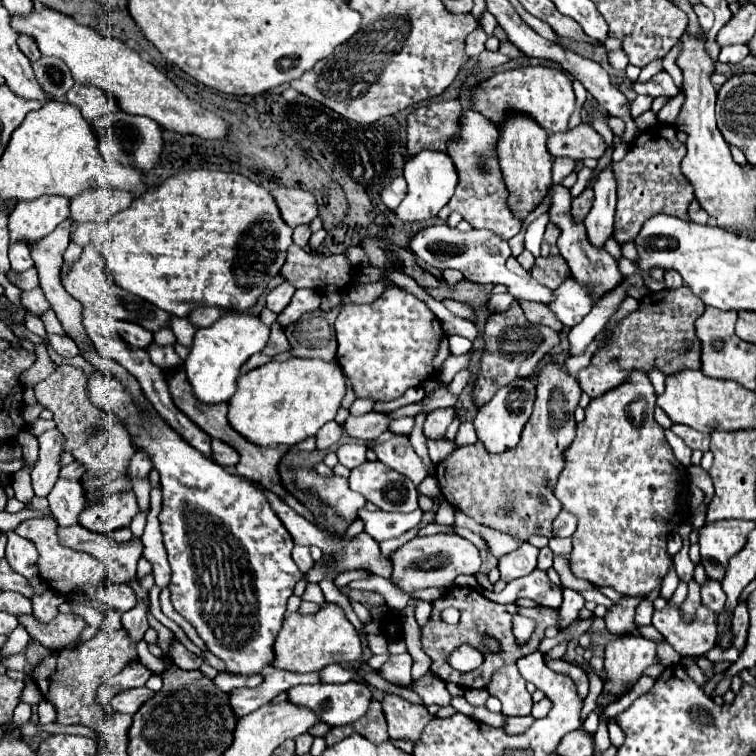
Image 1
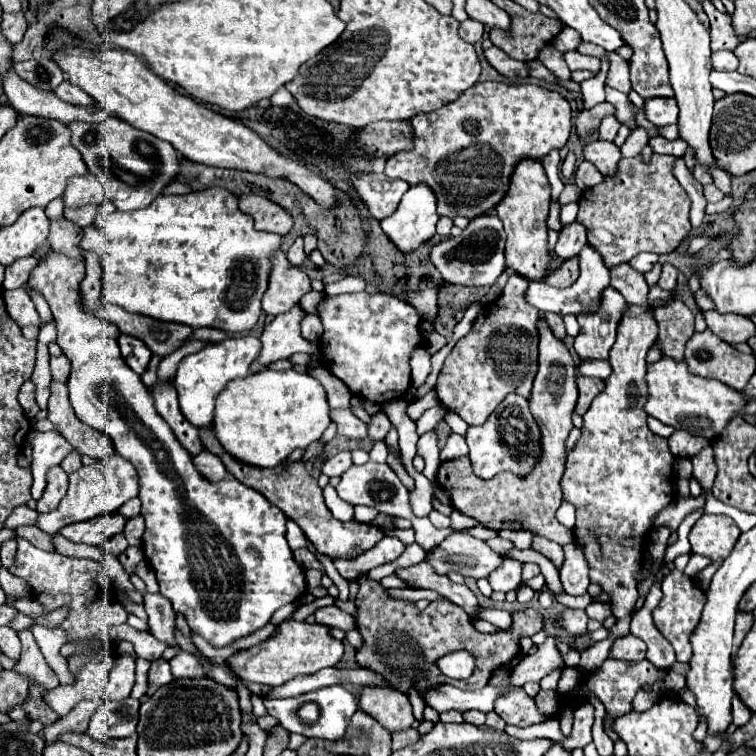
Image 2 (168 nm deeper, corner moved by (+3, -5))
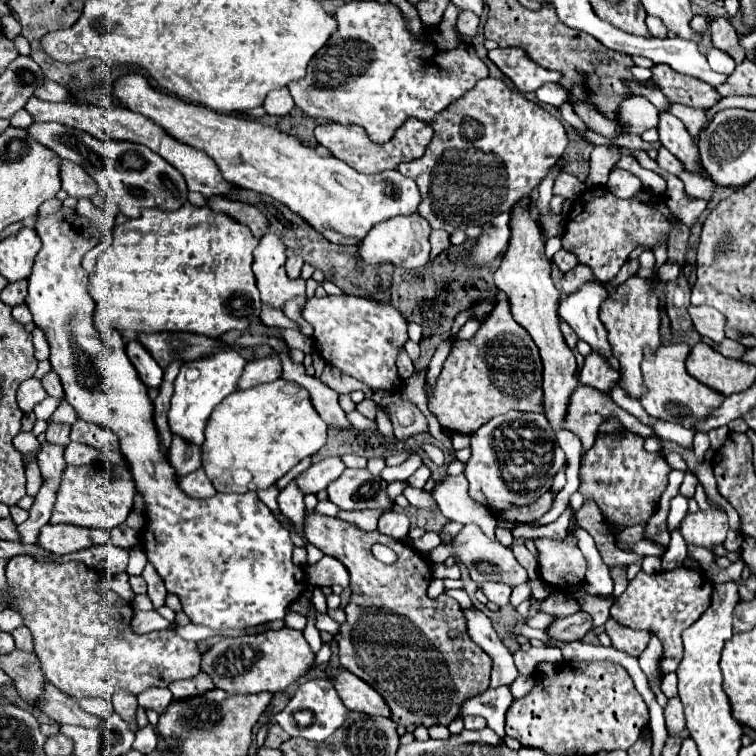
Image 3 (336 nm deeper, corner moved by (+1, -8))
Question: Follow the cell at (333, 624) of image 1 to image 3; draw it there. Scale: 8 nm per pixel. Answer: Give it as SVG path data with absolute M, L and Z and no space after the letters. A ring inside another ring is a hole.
M294 629L266 631L252 637L222 639L202 653L200 669L210 675L214 685L230 695L252 695L252 693L278 693L288 689L294 681L308 673L314 661L304 635Z

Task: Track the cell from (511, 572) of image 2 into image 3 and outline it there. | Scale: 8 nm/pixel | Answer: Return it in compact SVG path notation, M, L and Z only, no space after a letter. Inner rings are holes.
M484 583L480 589L488 597L488 601L496 603L498 607L504 607L508 603L510 593L512 593L512 589L508 585L504 585L504 583Z

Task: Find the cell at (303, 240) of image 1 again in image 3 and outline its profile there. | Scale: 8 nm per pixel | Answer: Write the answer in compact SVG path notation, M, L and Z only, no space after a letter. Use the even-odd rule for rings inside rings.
M296 255L294 257L288 257L288 261L286 261L286 275L290 279L296 279L300 275L302 265L304 265L304 261L300 257L296 257Z

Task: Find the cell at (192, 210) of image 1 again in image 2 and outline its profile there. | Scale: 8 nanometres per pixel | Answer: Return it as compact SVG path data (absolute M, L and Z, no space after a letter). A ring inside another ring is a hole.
M206 188L206 190L198 190L198 192L188 192L188 194L172 194L172 196L158 196L148 208L144 210L134 210L134 212L112 212L106 216L104 226L104 240L108 240L108 248L104 248L100 252L100 264L102 264L102 296L112 302L122 306L128 312L136 312L136 314L146 314L150 318L156 320L164 320L164 322L178 322L178 324L186 324L190 328L202 328L202 326L212 326L212 328L222 328L228 332L248 332L252 330L252 326L258 322L260 314L262 314L262 296L266 292L266 284L270 278L270 266L272 266L272 256L274 252L280 252L282 248L282 240L284 236L280 234L272 234L272 232L258 232L254 230L254 222L250 220L250 216L246 216L240 208L238 208L238 196L232 194L226 188Z

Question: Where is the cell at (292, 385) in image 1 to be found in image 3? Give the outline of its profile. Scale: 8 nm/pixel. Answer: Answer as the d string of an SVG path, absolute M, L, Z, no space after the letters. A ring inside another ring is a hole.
M276 379L246 391L228 395L208 419L204 431L202 469L218 493L248 493L274 485L304 457L314 455L326 443L326 423L310 403L306 389L292 381ZM246 469L252 475L248 485L234 483L234 471Z

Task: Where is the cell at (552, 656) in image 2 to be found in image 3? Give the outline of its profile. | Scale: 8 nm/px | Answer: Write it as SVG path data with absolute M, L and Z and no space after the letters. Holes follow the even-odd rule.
M498 687L498 689L488 689L478 697L472 697L468 701L464 701L460 713L464 715L480 715L488 721L488 727L492 731L496 731L496 735L500 735L500 739L506 737L504 731L504 715L508 711L508 707L512 705L512 695L508 691L508 687Z

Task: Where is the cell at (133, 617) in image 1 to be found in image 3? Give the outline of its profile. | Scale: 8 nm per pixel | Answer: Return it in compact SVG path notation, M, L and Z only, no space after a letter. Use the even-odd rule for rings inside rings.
M120 691L120 693L114 695L114 701L112 701L112 703L114 703L114 707L116 707L116 713L120 713L126 723L136 723L138 703L136 703L134 695Z

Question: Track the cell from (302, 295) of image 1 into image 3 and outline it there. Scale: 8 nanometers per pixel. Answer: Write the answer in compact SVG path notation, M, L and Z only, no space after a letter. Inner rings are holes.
M272 351L268 359L256 359L244 367L238 389L250 389L260 383L270 383L278 377L282 377L282 365L280 365L278 353Z

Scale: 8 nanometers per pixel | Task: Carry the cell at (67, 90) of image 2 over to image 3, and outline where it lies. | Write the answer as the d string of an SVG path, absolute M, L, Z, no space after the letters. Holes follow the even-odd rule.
M46 81L44 87L38 87L38 89L34 91L34 97L44 99L44 101L66 101L68 95L70 95L70 93L64 91L64 87L58 85L58 83L54 83L54 81Z

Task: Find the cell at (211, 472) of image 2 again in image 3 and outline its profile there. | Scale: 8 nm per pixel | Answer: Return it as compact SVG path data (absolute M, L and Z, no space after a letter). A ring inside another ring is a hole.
M198 469L186 477L182 477L180 481L180 489L188 495L188 497L196 497L196 499L206 499L212 497L216 493L216 489L212 487L210 479L206 477L204 469Z

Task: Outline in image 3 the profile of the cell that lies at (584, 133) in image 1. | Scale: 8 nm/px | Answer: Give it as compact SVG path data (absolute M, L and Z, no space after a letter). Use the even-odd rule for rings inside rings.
M614 169L608 179L608 191L612 191L620 199L630 199L632 195L638 195L642 191L642 183L636 175L624 171L624 169Z

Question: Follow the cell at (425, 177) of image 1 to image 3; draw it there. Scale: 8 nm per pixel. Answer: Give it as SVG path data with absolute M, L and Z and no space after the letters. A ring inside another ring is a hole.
M420 213L406 215L406 217L394 217L370 229L370 233L364 237L364 241L358 247L358 255L368 265L392 263L394 267L402 267L402 269L418 269L428 263L430 231L432 229L428 227L428 221Z

